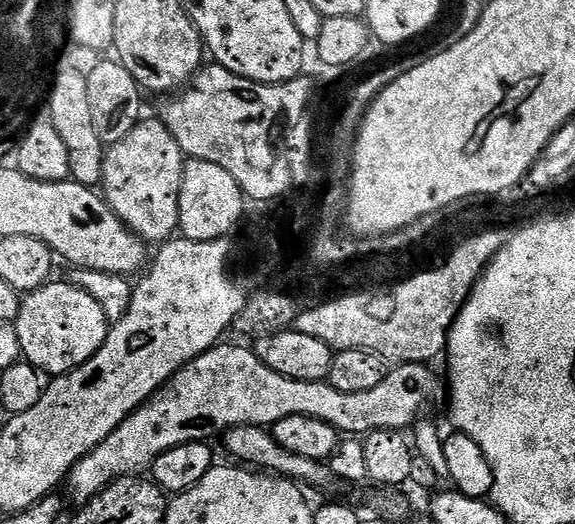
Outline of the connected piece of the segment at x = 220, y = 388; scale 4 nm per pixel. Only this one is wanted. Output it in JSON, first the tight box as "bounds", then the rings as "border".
{"bounds":[65,344,435,507],"border":[[[227,344],[216,345],[196,361],[191,361],[185,368],[180,369],[166,388],[156,393],[148,404],[141,405],[135,412],[130,413],[92,453],[85,455],[75,464],[65,482],[65,490],[67,489],[75,507],[89,504],[113,481],[142,474],[142,469],[143,472],[150,470],[155,458],[165,451],[194,441],[210,442],[211,437],[218,438],[227,430],[236,429],[238,425],[273,427],[286,417],[305,415],[329,423],[343,435],[366,435],[375,429],[403,431],[406,430],[406,425],[414,426],[420,420],[419,412],[435,397],[435,377],[423,363],[392,368],[383,381],[373,387],[373,391],[342,393],[327,381],[298,381],[285,375],[277,375],[277,371],[265,367],[265,363],[261,363],[261,359],[250,348],[242,349],[239,345]]]}

